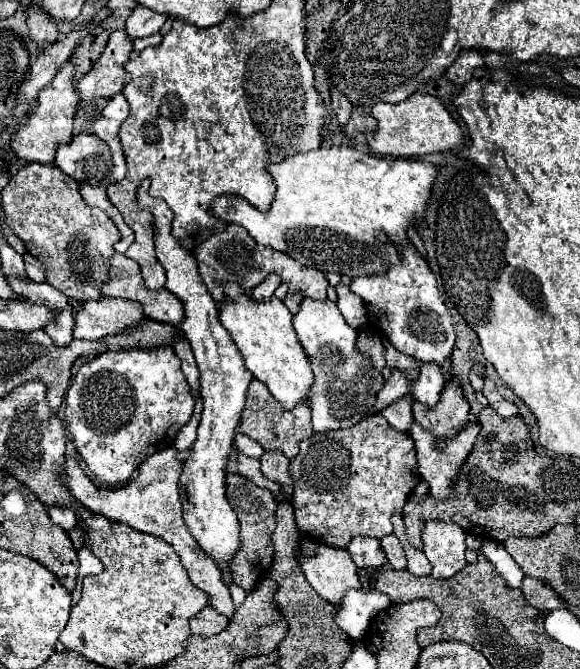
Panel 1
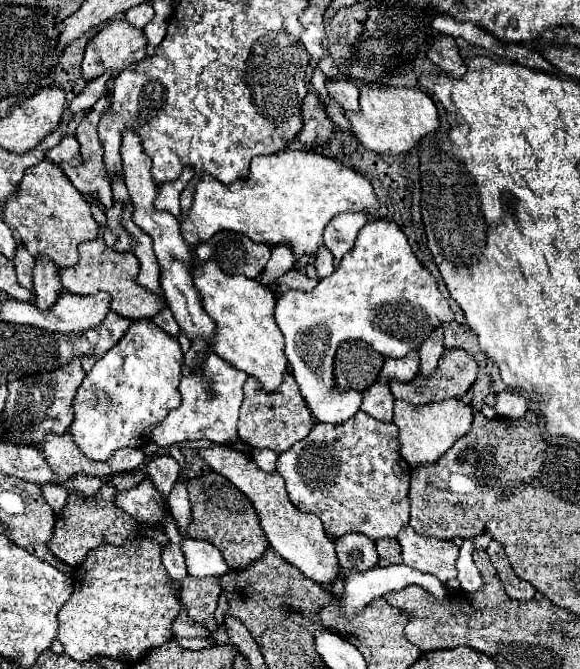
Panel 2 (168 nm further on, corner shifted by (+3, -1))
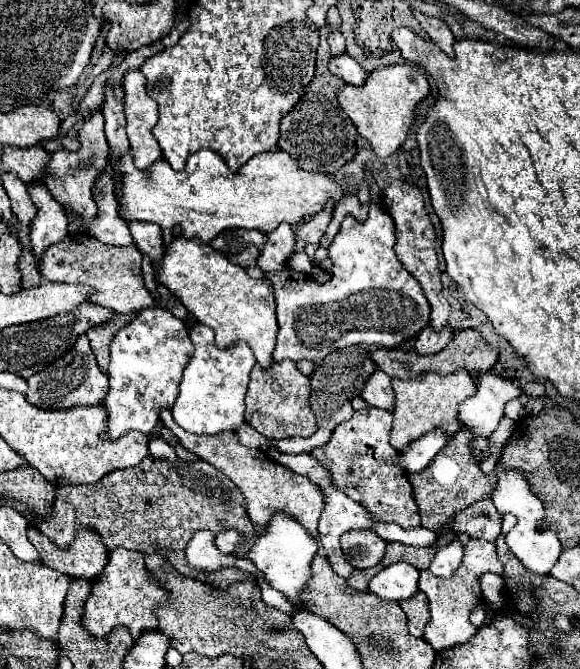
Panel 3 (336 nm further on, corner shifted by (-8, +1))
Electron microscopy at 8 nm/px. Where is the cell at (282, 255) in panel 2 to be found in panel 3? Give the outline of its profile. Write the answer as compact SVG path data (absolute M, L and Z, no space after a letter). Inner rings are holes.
M329 200L319 214L315 214L307 224L301 224L301 228L297 232L297 252L303 250L305 244L317 244L321 240L321 236L325 234L327 226L331 222L333 208L335 208L335 200Z

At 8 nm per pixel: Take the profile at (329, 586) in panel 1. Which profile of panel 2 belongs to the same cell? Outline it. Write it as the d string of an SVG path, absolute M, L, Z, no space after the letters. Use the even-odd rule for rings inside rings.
M214 444L210 448L200 448L198 452L212 466L212 470L226 476L238 490L242 490L252 500L270 546L288 564L296 566L306 578L310 578L312 582L324 586L324 588L332 588L332 582L336 582L336 578L340 578L340 564L338 564L336 550L334 550L336 544L334 544L334 540L330 540L326 536L320 518L316 518L314 514L300 512L298 508L292 506L288 492L284 488L284 478L278 472L268 474L268 472L260 470L248 454L236 452L232 446Z

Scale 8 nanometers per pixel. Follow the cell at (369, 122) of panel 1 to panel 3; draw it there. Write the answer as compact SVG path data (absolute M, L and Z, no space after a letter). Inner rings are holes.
M349 54L333 56L333 58L329 60L329 70L331 70L331 74L339 76L341 80L345 80L347 84L353 84L353 86L363 84L365 78L367 78L365 70L363 70Z

